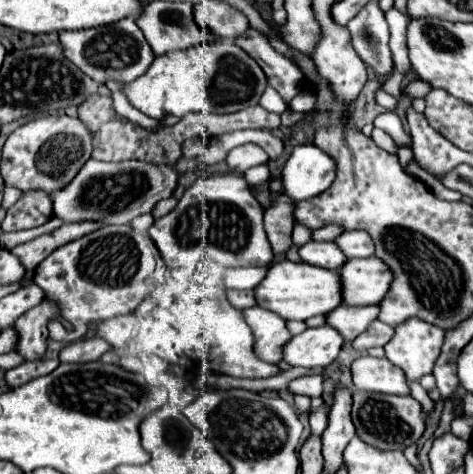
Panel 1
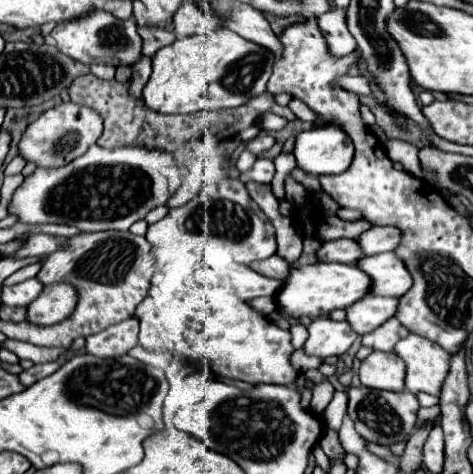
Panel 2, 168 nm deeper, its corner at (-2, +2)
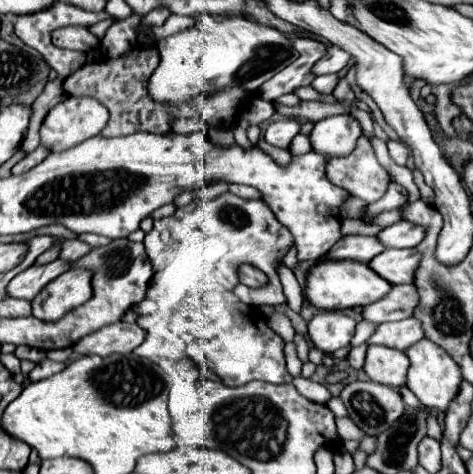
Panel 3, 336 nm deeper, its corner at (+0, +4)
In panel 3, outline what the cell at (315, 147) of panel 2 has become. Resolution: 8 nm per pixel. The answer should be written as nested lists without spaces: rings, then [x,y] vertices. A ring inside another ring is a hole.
[[[350,114],[330,116],[314,124],[310,132],[310,144],[314,152],[330,160],[344,158],[354,150],[360,134],[362,134],[362,128],[358,120],[352,118]]]

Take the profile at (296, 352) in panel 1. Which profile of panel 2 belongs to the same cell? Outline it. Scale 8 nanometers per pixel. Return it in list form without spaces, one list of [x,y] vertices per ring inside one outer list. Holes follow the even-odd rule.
[[[316,318],[310,326],[310,336],[304,344],[306,354],[314,354],[320,358],[326,356],[340,356],[344,354],[352,342],[358,338],[356,332],[352,332],[348,322],[336,322],[332,318]]]

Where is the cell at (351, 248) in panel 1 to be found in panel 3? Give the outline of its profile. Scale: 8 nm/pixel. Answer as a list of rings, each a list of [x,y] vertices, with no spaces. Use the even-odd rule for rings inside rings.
[[[402,220],[388,228],[382,228],[376,238],[388,248],[414,248],[418,242],[422,242],[424,230],[416,224],[408,224]]]

